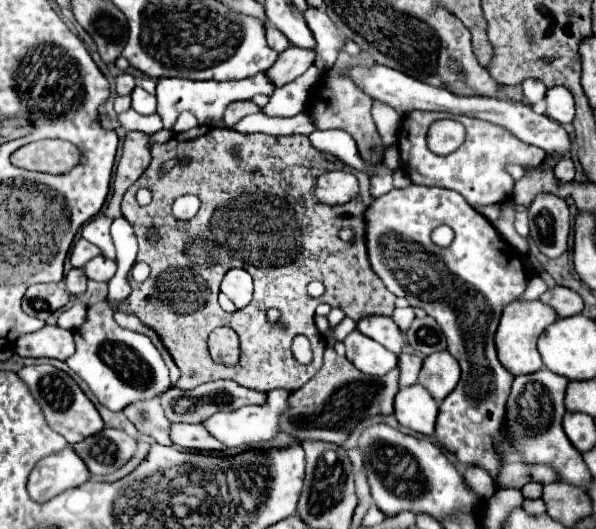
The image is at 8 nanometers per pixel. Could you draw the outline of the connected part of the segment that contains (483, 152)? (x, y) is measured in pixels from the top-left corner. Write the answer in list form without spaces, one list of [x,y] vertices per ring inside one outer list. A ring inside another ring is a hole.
[[[414,111],[404,117],[398,149],[402,157],[402,167],[414,185],[444,187],[444,189],[458,191],[472,207],[496,205],[496,203],[502,203],[502,199],[508,201],[512,197],[512,189],[516,181],[506,171],[506,165],[520,165],[524,169],[532,169],[540,165],[540,161],[544,159],[542,149],[538,149],[536,145],[526,145],[524,141],[518,141],[518,137],[514,137],[508,129],[502,129],[500,125],[490,125],[488,121],[482,121],[476,117],[434,113],[434,111]],[[446,117],[454,117],[466,127],[466,141],[454,153],[440,157],[426,147],[426,133],[436,119],[446,119]]]

